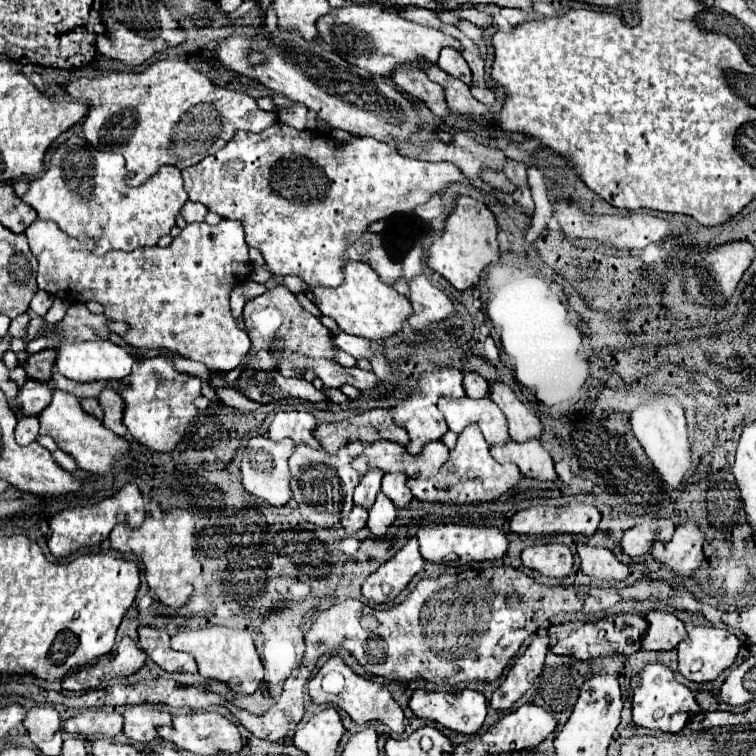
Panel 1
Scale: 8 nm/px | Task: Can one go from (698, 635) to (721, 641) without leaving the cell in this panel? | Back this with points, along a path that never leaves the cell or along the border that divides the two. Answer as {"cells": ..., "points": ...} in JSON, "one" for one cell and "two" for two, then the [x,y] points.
{"cells":"one","points":[[709,642]]}

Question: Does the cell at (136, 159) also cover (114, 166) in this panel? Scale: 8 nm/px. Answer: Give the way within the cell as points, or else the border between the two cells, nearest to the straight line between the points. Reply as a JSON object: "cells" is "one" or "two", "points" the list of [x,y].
{"cells":"two","points":[[102,151],[119,153],[124,156],[124,161],[126,161],[125,182],[127,183]]}

